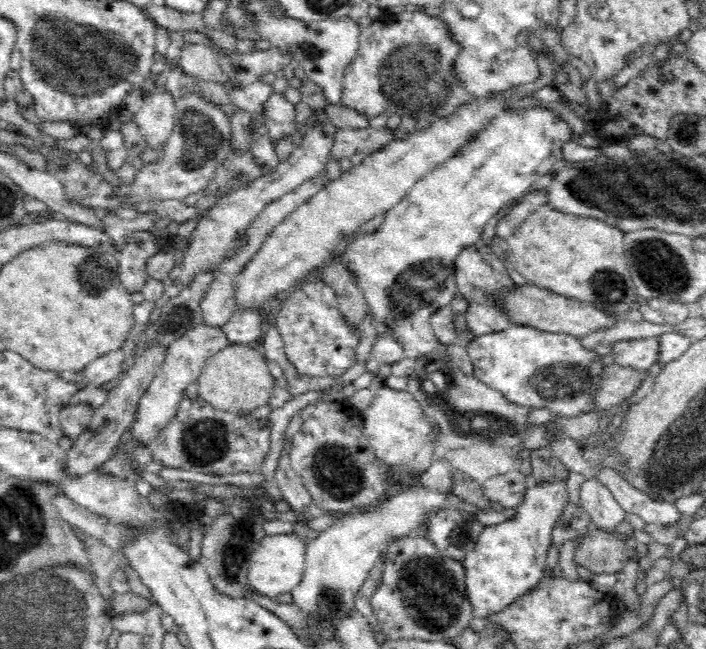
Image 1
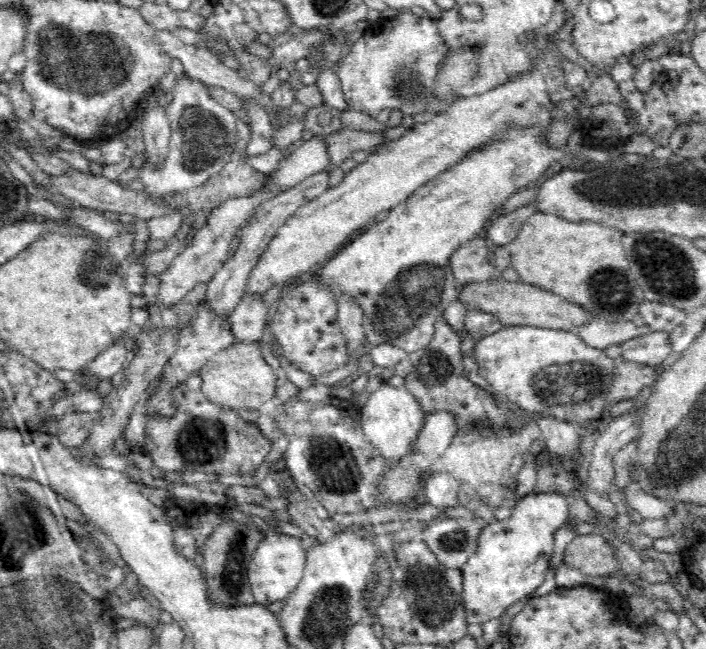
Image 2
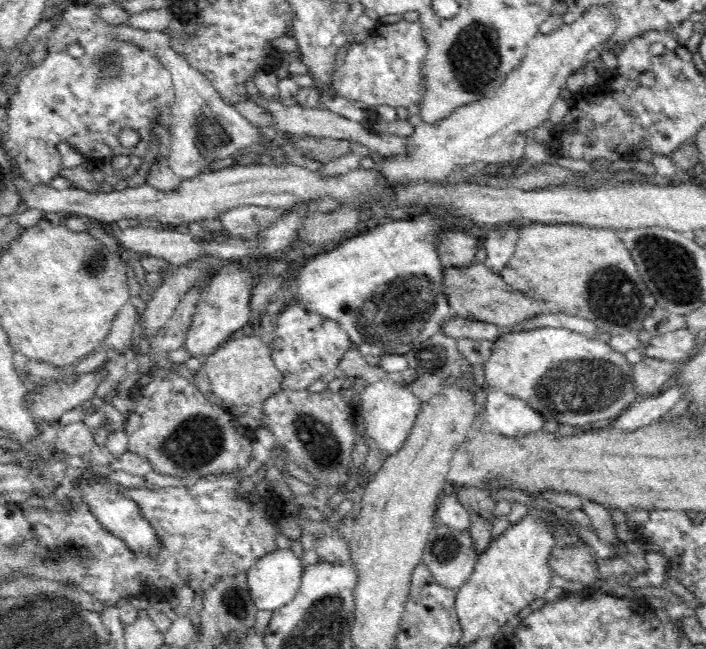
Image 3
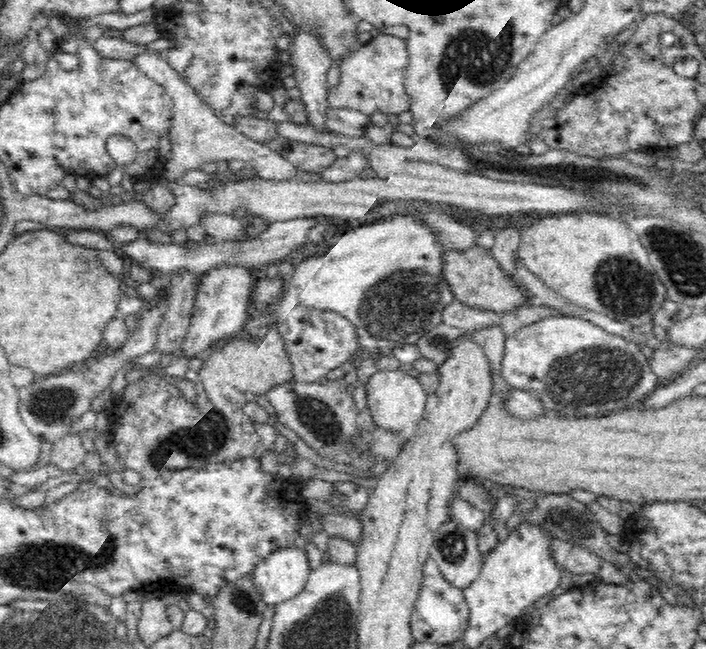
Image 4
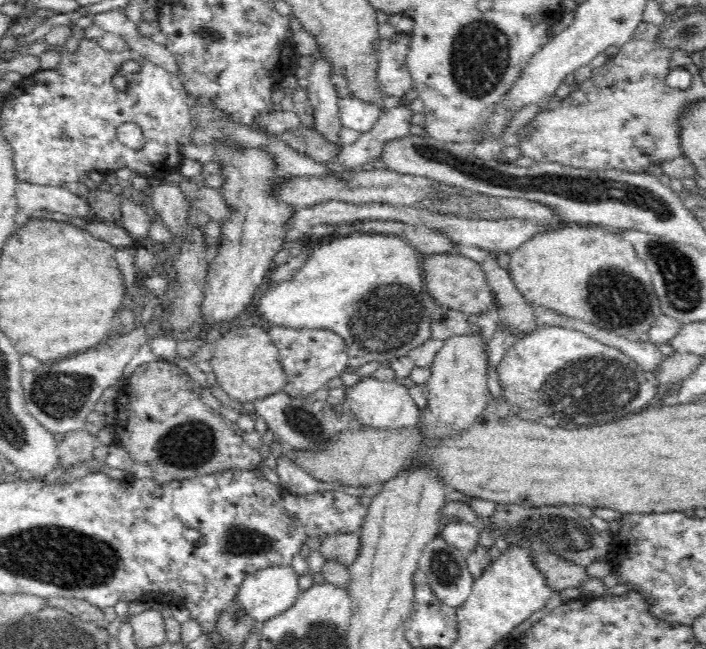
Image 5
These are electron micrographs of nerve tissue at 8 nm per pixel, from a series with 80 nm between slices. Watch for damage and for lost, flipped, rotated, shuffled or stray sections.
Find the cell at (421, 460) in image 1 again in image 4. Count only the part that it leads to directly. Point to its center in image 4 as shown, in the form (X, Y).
(397, 401)

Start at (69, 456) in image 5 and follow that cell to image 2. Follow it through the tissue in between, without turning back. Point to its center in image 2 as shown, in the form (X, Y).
(75, 430)

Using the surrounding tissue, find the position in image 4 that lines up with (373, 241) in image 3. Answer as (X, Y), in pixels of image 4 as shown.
(381, 230)

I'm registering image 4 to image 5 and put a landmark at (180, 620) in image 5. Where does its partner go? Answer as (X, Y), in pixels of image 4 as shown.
(188, 609)

